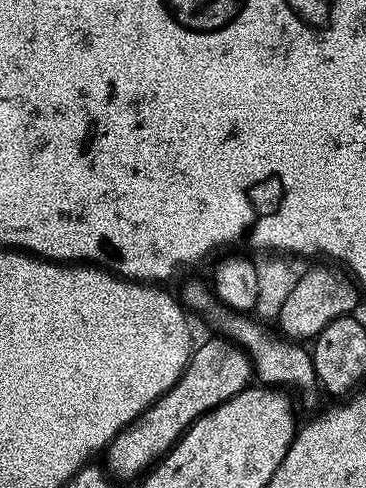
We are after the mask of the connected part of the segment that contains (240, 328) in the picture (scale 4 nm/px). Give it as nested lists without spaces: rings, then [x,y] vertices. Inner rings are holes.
[[[247,313],[225,314],[225,318],[220,322],[221,328],[224,329],[223,337],[235,343],[248,355],[255,377],[269,388],[287,388],[298,402],[300,397],[300,402],[306,409],[315,411],[316,401],[322,398],[322,391],[316,381],[311,353],[299,341],[289,340],[284,336],[275,338],[266,327],[259,326]]]

